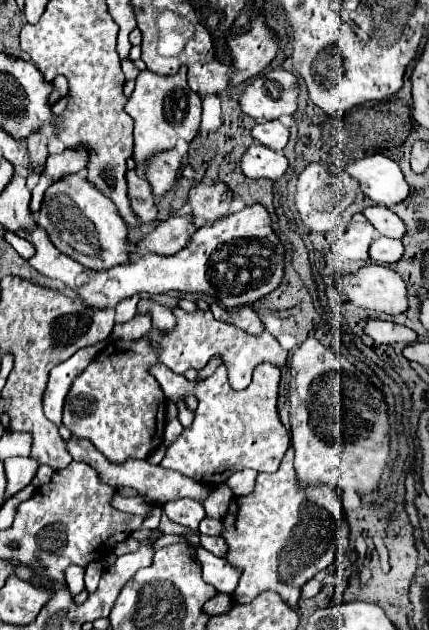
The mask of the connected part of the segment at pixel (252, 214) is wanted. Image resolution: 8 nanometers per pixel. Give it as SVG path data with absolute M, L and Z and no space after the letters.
M263 204L247 206L237 214L229 214L213 224L205 224L193 234L193 240L173 256L147 254L135 262L103 272L83 268L79 262L59 252L43 228L37 228L37 232L31 232L29 236L25 236L25 232L17 234L35 244L37 252L33 258L29 258L29 264L35 266L37 272L61 280L79 294L85 306L101 310L115 308L121 300L135 294L161 294L169 290L201 292L219 300L225 308L241 308L271 294L285 276L287 250L273 230L271 214Z

